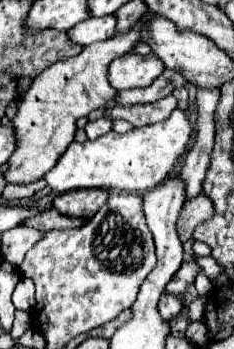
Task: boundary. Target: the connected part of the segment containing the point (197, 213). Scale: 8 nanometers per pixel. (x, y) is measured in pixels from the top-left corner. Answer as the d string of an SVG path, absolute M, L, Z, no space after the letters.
M198 195L196 199L192 199L192 203L184 203L180 211L180 219L176 221L176 233L180 235L180 241L190 241L194 227L210 219L212 215L214 215L214 207L206 195Z

